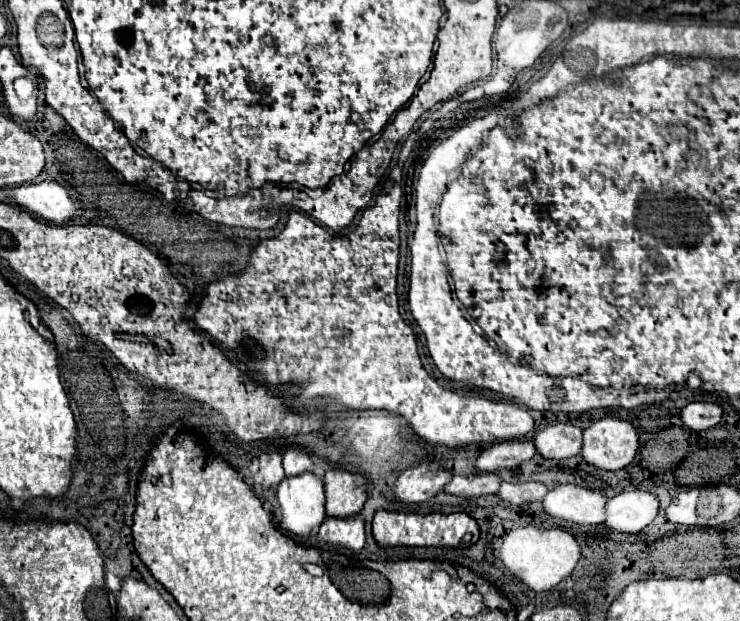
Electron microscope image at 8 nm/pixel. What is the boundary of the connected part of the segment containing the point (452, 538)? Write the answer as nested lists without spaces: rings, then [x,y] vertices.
[[[379,510],[373,518],[373,538],[379,546],[471,546],[479,540],[479,524],[465,512],[455,514],[405,514]]]

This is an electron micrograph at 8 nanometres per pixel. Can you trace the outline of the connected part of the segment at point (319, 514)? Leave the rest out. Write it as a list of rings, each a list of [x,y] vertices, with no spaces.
[[[313,472],[285,478],[277,488],[277,498],[283,510],[281,528],[295,536],[311,536],[327,516],[323,480]]]

